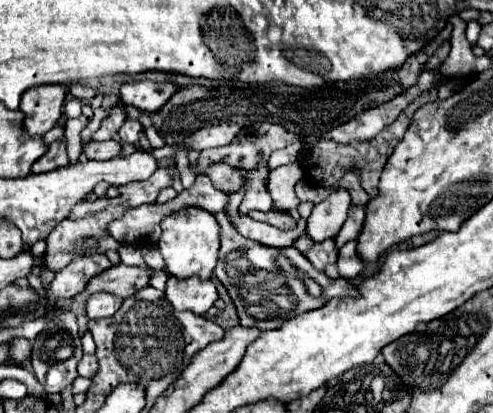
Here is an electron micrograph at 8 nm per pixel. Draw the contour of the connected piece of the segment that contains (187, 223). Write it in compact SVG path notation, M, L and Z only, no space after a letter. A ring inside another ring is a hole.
M183 208L161 222L163 234L159 238L159 250L165 258L167 272L177 278L189 278L193 274L211 278L219 254L219 224L213 214L199 208Z

